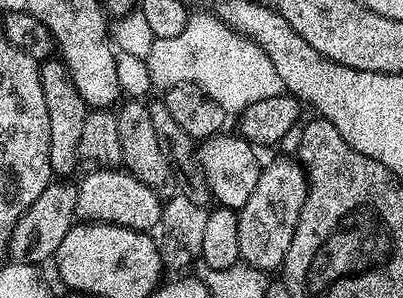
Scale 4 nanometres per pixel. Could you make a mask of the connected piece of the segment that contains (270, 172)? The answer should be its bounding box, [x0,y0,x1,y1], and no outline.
[237,157,308,273]

